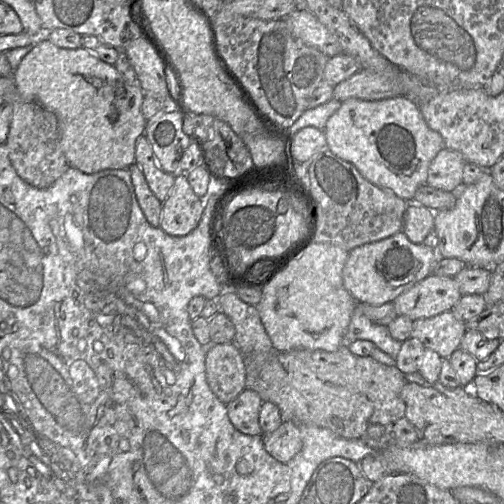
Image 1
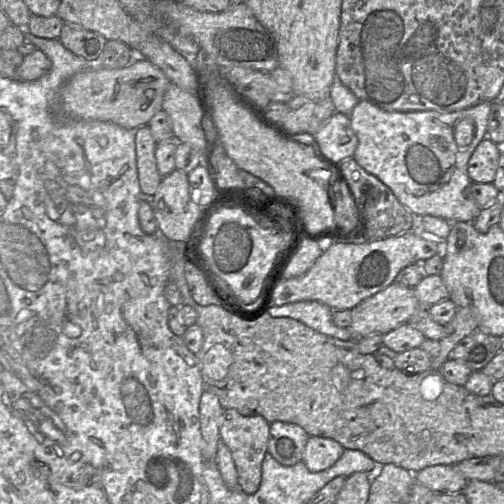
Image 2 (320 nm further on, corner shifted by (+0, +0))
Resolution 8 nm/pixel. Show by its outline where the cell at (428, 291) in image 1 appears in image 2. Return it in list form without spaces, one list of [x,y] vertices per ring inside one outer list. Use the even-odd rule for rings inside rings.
[[[393,282],[350,310],[351,324],[348,329],[352,335],[351,340],[376,333],[386,334],[408,323],[421,307],[413,288]]]

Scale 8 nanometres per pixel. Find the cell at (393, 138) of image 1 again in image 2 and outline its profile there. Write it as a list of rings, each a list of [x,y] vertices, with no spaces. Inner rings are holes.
[[[359,100],[349,114],[351,128],[358,139],[352,158],[366,172],[389,187],[397,200],[412,214],[440,217],[449,222],[473,222],[481,209],[471,194],[473,181],[468,176],[467,164],[479,142],[487,137],[490,108],[490,102],[483,102],[455,112],[400,112],[385,111],[368,101]]]

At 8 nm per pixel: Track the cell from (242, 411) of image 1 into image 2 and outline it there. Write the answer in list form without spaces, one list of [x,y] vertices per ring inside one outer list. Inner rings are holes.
[[[224,409],[220,417],[220,440],[229,448],[238,473],[239,489],[255,493],[262,478],[262,463],[268,452],[270,423],[262,416],[244,416],[235,409]]]

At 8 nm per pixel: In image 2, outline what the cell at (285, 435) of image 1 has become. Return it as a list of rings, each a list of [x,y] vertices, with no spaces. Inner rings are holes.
[[[310,436],[305,445],[302,462],[310,472],[320,472],[333,466],[344,450],[345,448],[333,439]]]

